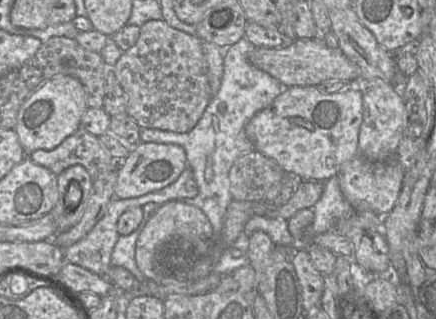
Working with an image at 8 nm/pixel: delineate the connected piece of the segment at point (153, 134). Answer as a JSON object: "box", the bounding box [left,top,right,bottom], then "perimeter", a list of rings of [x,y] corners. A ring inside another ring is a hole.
{"box":[140,37,290,243],"perimeter":[[[243,37],[237,43],[223,49],[224,73],[219,91],[211,98],[200,120],[192,130],[185,133],[176,133],[154,128],[140,129],[141,142],[176,144],[184,148],[187,157],[187,166],[190,167],[193,172],[193,178],[198,187],[198,194],[194,198],[182,198],[171,201],[182,201],[186,204],[200,208],[211,223],[214,234],[214,243],[215,237],[219,237],[222,231],[227,207],[231,201],[234,200],[230,192],[229,171],[236,159],[254,149],[253,144],[246,135],[246,125],[258,111],[269,107],[275,98],[282,93],[284,88],[290,88],[284,87],[276,78],[255,67],[248,61],[247,56],[254,48],[256,47],[247,38]],[[219,104],[226,104],[225,112],[221,113],[219,111]]]}

